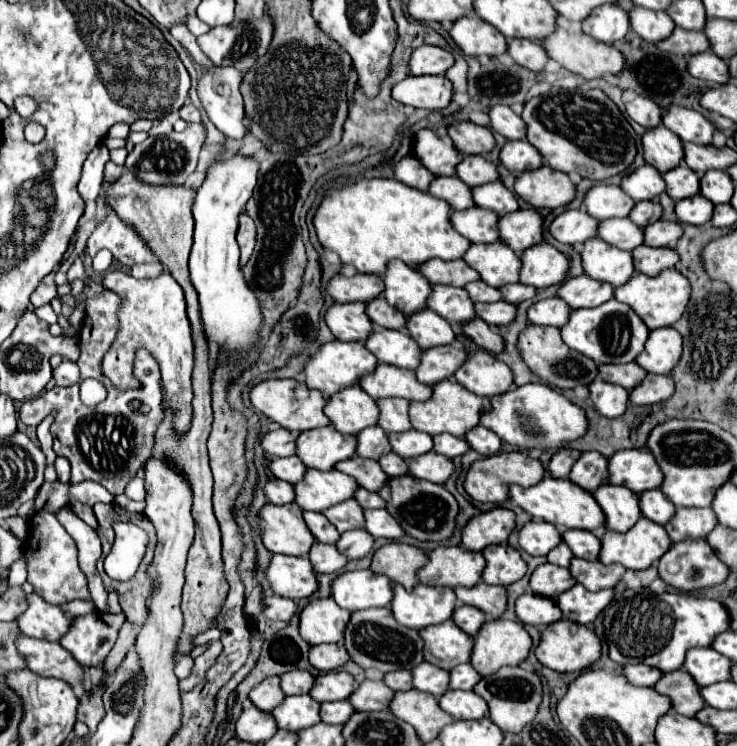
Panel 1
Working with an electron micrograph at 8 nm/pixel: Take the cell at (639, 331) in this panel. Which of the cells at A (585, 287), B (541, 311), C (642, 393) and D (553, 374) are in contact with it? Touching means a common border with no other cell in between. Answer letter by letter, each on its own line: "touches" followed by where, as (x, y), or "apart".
A: touches (594, 306)
B: touches (567, 321)
C: apart
D: touches (575, 350)

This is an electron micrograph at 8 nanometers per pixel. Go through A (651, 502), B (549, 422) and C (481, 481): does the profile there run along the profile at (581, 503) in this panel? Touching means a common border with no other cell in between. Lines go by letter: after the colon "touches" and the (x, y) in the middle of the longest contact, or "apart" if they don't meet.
A: apart
B: apart
C: touches (523, 486)

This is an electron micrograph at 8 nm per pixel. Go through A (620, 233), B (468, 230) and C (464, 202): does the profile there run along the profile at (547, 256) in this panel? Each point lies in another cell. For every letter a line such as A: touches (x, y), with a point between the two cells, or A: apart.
A: apart
B: apart
C: apart

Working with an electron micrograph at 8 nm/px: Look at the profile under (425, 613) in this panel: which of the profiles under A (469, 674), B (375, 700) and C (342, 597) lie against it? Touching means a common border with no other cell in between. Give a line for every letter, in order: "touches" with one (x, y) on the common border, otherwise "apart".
A: apart
B: apart
C: touches (392, 594)

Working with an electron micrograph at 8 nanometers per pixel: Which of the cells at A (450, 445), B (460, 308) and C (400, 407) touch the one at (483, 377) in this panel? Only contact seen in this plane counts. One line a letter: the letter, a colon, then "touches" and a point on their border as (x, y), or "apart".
A: apart
B: apart
C: apart

